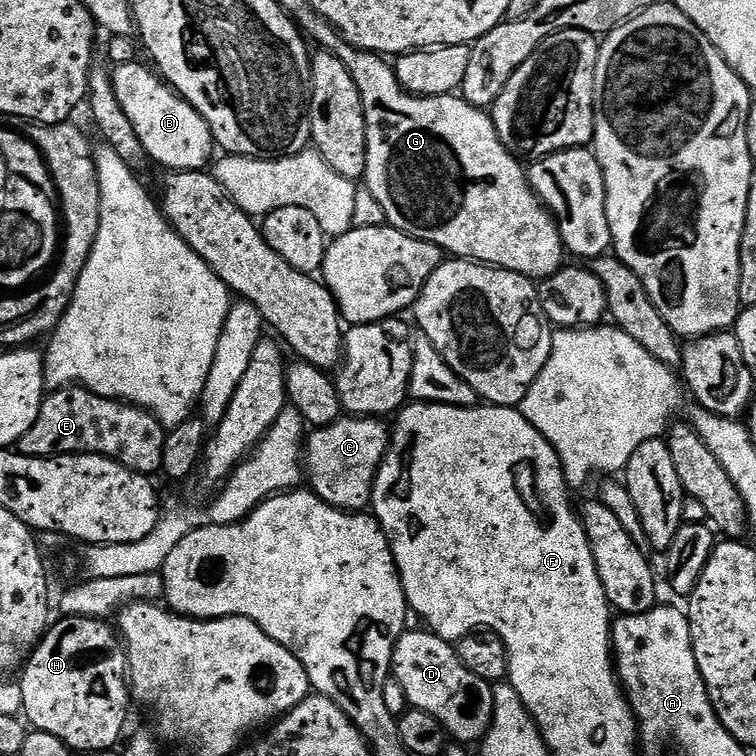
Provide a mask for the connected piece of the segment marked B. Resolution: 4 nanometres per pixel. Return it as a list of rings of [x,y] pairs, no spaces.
[[[133,62],[115,65],[111,69],[114,94],[122,104],[122,110],[126,110],[126,118],[134,122],[134,130],[142,142],[145,157],[164,168],[172,168],[168,170],[173,173],[207,169],[214,151],[210,126],[190,102],[173,91],[171,85],[151,67],[148,68],[143,68],[140,62]]]

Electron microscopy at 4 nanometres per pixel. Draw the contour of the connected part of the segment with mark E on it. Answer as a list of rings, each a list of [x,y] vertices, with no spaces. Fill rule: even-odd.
[[[73,386],[57,388],[45,395],[38,410],[38,418],[34,418],[34,426],[30,426],[30,430],[26,430],[26,434],[22,434],[18,451],[22,456],[95,454],[116,460],[122,466],[132,469],[133,472],[159,473],[165,435],[166,429],[160,425],[160,421],[151,414],[145,414],[136,405],[118,400],[107,400],[105,396],[94,394],[88,388]]]

